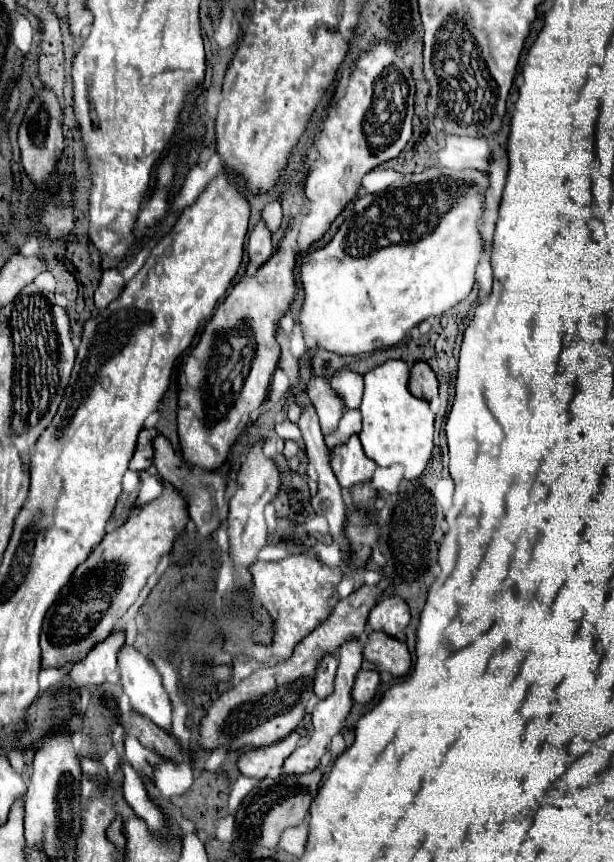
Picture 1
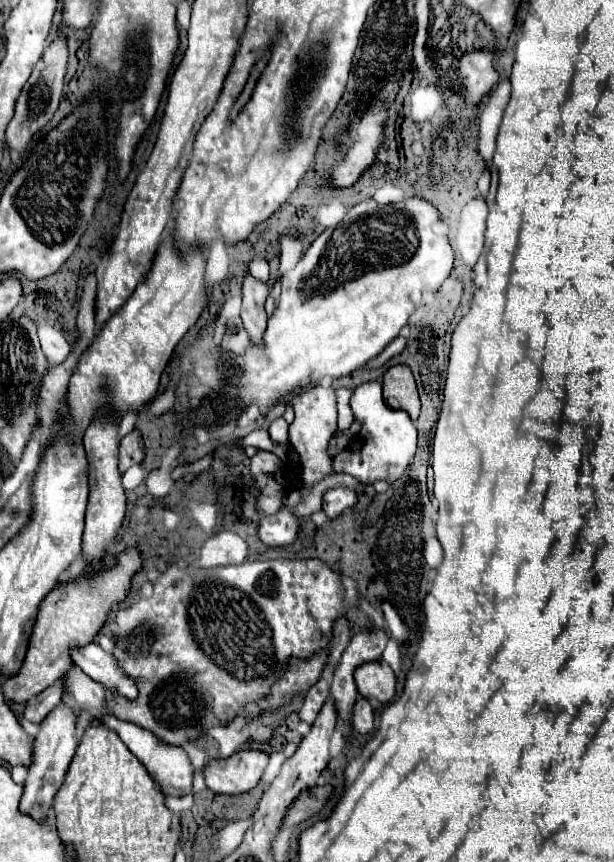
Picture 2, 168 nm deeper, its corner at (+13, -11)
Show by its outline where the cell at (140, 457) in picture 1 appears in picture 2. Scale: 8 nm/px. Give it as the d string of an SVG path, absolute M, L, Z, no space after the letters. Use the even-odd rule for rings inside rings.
M138 429L124 435L120 439L120 473L124 473L132 465L140 465L144 461L142 453L142 435Z

